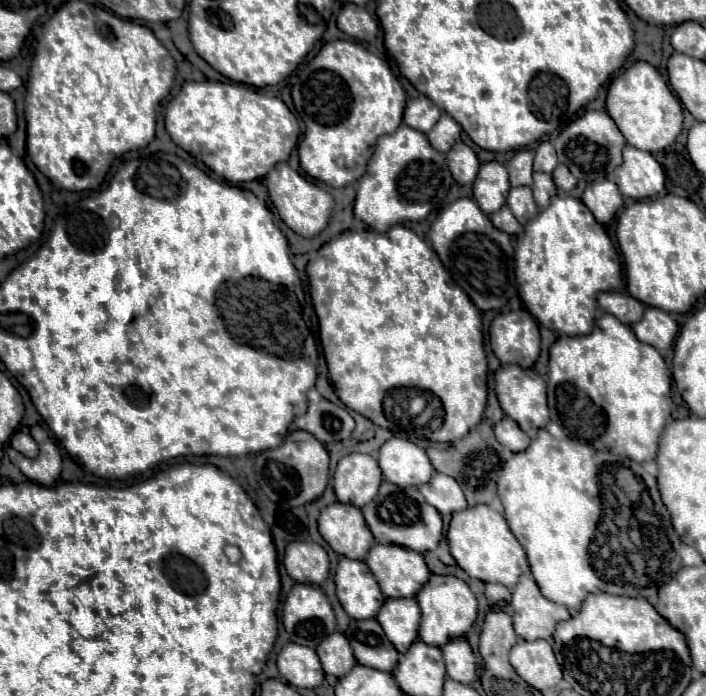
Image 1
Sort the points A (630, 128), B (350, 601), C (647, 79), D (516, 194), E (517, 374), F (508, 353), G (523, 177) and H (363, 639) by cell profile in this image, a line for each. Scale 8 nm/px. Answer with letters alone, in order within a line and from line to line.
A C
B
D
E
F
G
H

